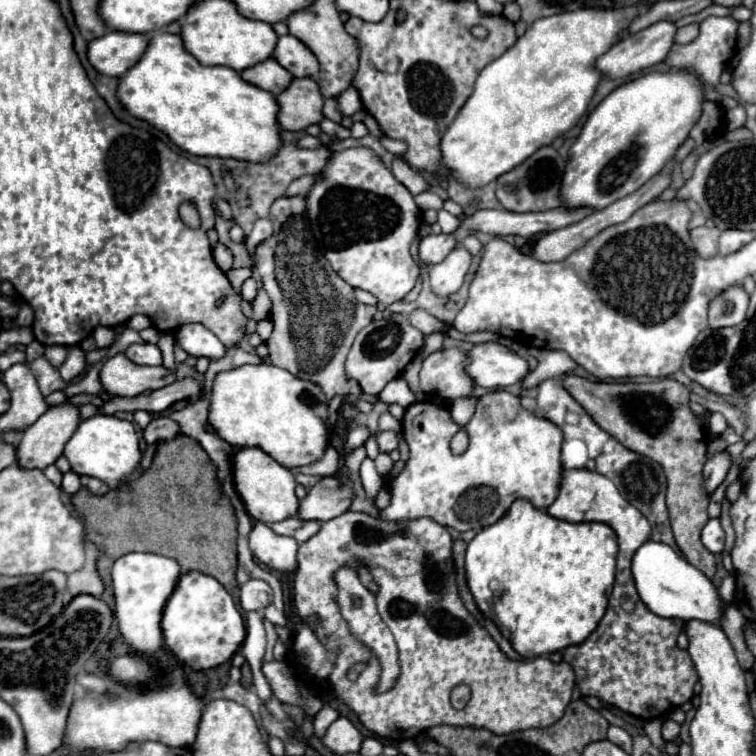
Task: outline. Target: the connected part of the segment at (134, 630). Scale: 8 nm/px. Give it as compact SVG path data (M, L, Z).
M127 553L119 557L113 565L113 585L115 585L115 615L119 621L119 631L129 645L129 651L147 655L161 663L165 669L173 667L173 661L163 649L161 637L161 613L173 593L177 579L181 575L179 563L175 559L155 555L155 553Z

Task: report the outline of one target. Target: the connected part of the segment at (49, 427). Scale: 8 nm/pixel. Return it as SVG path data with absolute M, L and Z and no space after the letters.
M65 403L65 405L59 405L59 407L49 407L33 425L29 425L23 431L23 439L17 447L19 465L23 465L27 469L45 469L47 465L55 463L61 457L65 443L71 439L71 435L75 433L79 423L81 423L79 405Z

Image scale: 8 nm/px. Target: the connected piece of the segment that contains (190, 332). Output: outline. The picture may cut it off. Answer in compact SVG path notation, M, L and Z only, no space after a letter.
M185 323L177 327L175 341L193 357L219 359L225 355L225 345L201 323Z

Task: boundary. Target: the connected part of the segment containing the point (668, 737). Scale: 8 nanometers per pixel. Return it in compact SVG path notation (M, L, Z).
M667 719L667 721L663 723L663 739L665 739L665 741L675 741L677 735L679 735L679 729L681 729L679 723Z

